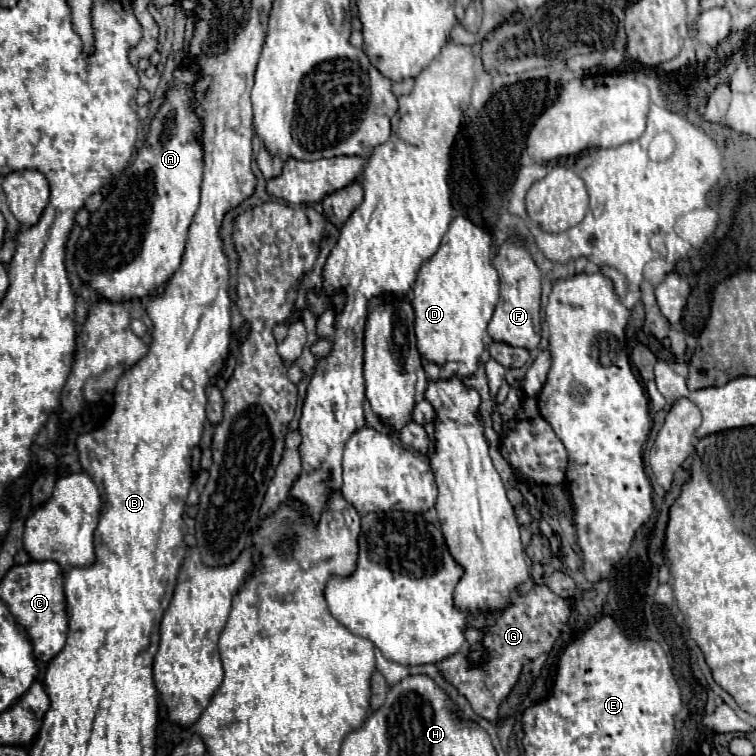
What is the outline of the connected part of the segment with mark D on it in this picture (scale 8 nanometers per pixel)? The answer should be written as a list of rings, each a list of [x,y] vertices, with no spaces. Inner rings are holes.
[[[458,215],[450,223],[436,255],[422,265],[412,291],[420,357],[442,369],[440,379],[472,377],[484,351],[482,337],[498,303],[498,273],[490,265],[490,235]]]

